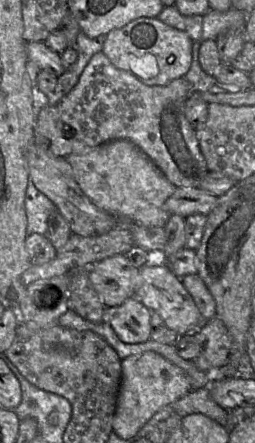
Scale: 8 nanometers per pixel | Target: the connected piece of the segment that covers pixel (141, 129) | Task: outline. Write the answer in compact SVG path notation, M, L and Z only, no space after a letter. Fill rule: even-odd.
M99 52L91 58L75 87L58 104L40 107L34 124L35 142L47 144L54 156L65 158L71 153L83 153L108 141L127 140L139 147L175 187L198 188L208 168L200 151L196 131L184 114L185 100L192 92L185 77L163 86L145 85L131 73L114 67Z

